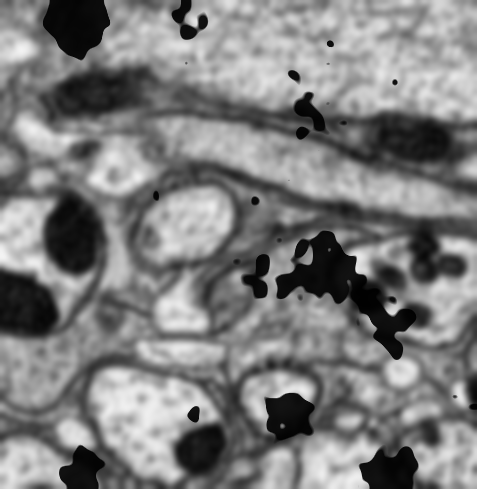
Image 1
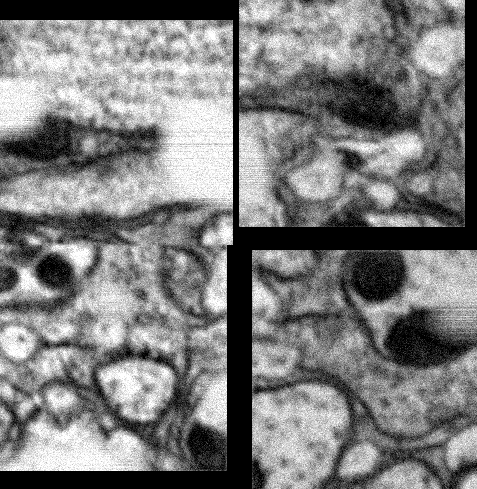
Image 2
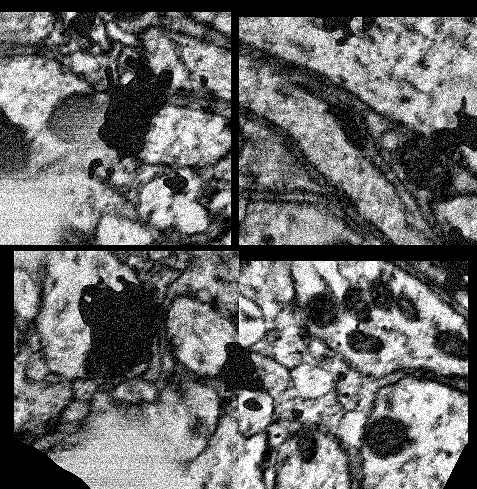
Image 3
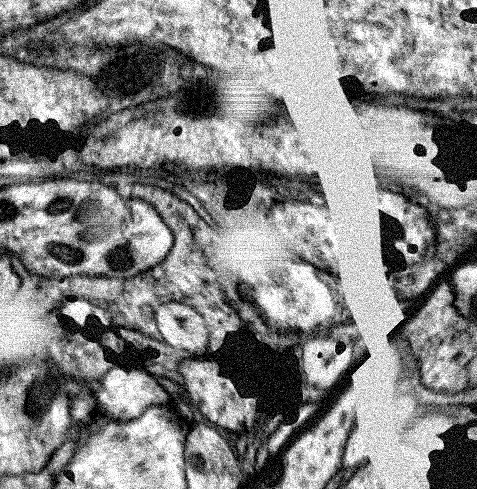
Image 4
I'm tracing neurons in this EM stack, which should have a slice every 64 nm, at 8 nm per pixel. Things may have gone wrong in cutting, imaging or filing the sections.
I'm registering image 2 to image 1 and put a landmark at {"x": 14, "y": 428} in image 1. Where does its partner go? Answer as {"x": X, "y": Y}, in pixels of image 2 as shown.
{"x": 417, "y": 456}

